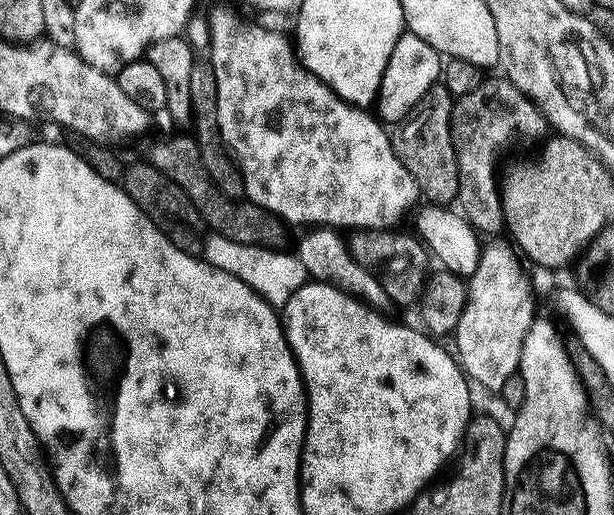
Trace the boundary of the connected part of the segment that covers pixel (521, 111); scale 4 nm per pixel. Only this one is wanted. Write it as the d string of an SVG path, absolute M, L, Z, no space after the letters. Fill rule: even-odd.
M487 77L480 88L476 88L476 92L468 92L468 96L457 99L450 121L458 165L456 206L462 217L482 236L498 236L504 230L500 182L497 177L494 179L494 164L498 152L517 134L536 138L542 133L545 135L545 130L548 130L546 116L538 111L538 105L524 96L524 92L520 92L520 88L512 85L506 77L497 77Z

